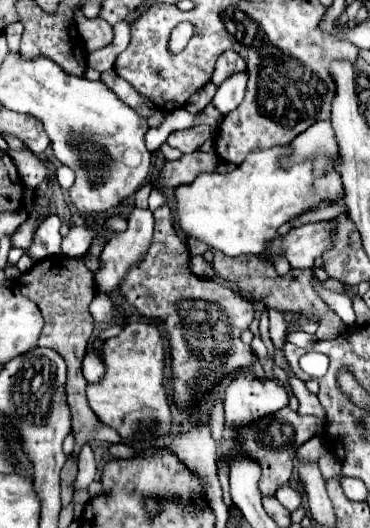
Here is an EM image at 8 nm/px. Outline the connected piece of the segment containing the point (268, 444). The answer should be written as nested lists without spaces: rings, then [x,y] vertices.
[[[282,408],[270,416],[264,416],[262,420],[258,420],[258,424],[252,424],[250,428],[240,432],[238,438],[242,440],[246,452],[250,452],[250,456],[254,456],[262,464],[262,480],[260,480],[262,496],[274,496],[276,488],[290,480],[298,446],[310,440],[324,426],[326,426],[326,418],[298,416],[290,408]]]

